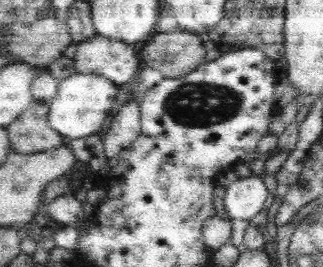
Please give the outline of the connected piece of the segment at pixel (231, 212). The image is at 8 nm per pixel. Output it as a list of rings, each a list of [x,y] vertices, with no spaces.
[[[241,177],[226,188],[223,199],[229,220],[251,220],[263,210],[269,191],[261,177]]]

